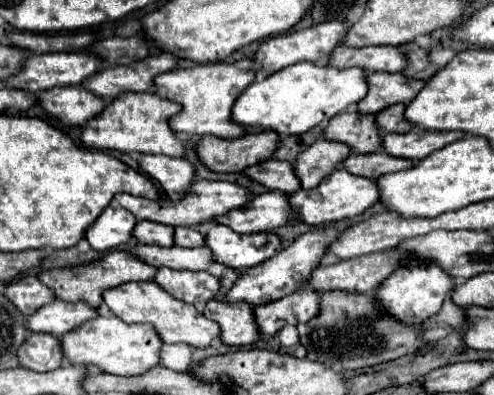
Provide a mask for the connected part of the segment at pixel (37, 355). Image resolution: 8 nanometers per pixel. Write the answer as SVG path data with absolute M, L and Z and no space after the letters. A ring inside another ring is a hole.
M29 333L17 355L23 367L41 373L59 369L65 361L59 337L53 337L49 333Z

